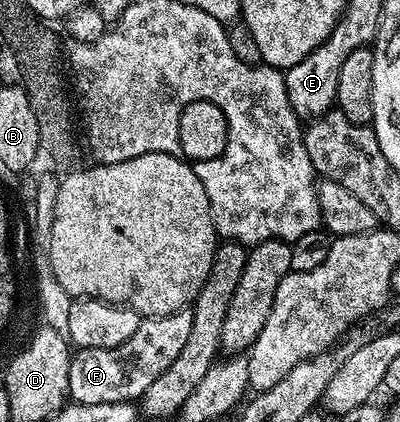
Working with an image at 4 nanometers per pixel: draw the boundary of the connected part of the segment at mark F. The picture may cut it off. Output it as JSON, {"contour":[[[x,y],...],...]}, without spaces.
{"contour":[[[183,307],[172,315],[156,315],[144,318],[137,325],[137,333],[113,349],[76,350],[69,365],[69,396],[76,403],[105,405],[106,403],[130,403],[142,400],[145,389],[173,365],[177,353],[189,341],[193,329],[191,307]]]}

